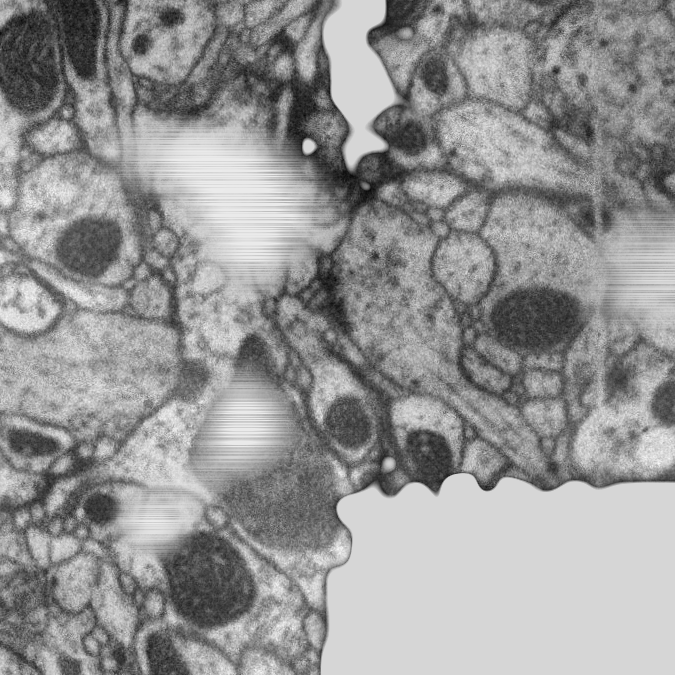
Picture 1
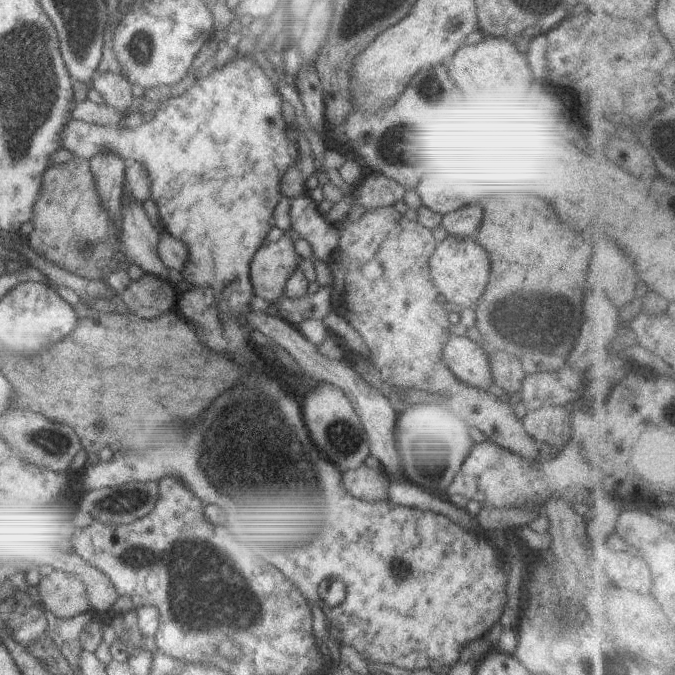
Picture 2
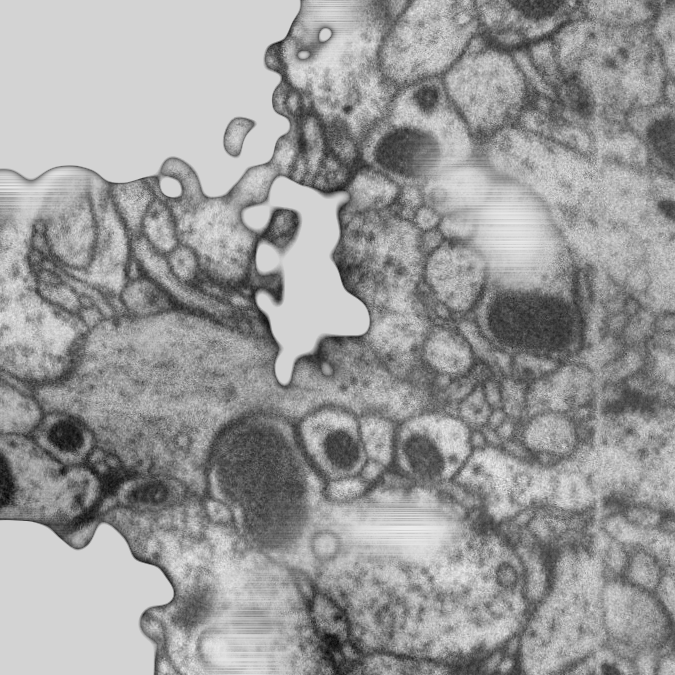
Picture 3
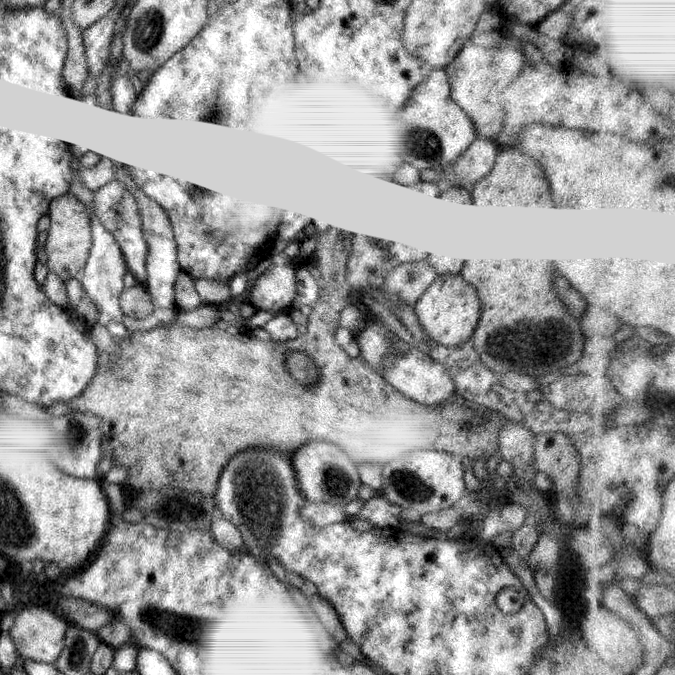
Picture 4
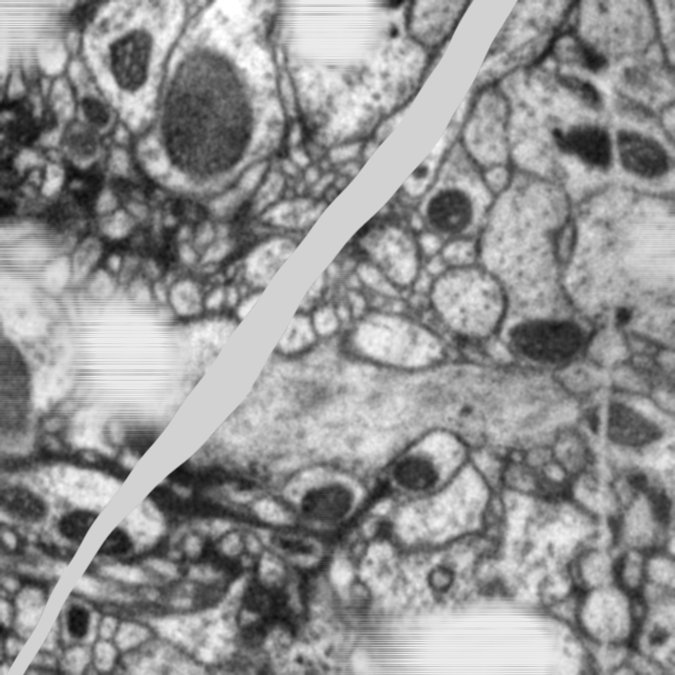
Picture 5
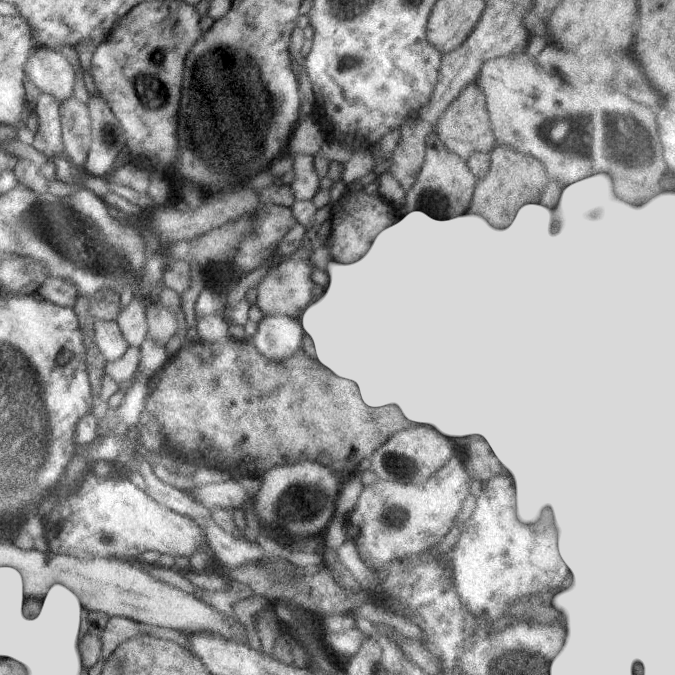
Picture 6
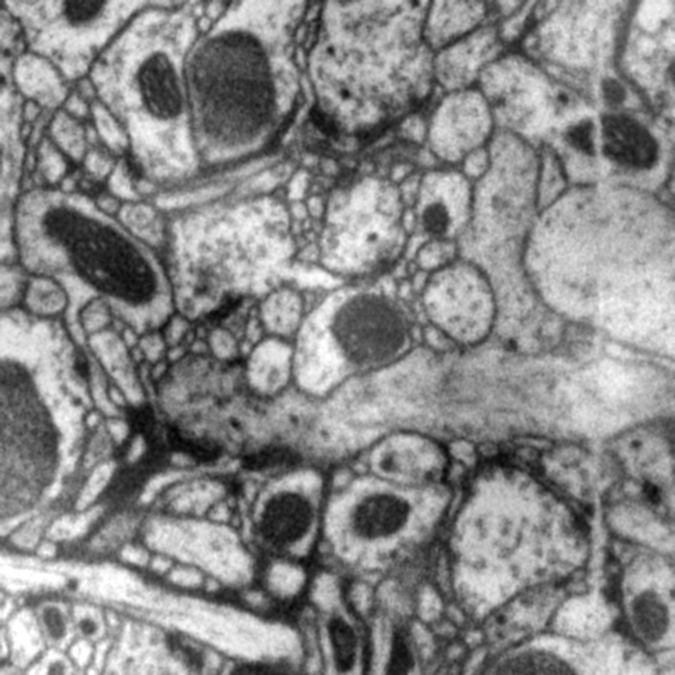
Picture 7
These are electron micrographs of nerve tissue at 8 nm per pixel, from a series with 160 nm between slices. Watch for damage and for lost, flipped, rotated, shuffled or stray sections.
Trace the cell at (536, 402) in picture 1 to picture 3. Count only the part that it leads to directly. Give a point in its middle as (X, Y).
(555, 433)

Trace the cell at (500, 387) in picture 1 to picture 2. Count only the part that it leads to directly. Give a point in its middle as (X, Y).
(468, 361)

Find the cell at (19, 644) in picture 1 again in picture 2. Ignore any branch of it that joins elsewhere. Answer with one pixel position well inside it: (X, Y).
(47, 649)

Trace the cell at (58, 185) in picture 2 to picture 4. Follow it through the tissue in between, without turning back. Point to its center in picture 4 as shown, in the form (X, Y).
(70, 235)

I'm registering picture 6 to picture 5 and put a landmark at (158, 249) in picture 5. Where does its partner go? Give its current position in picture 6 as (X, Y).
(173, 260)

